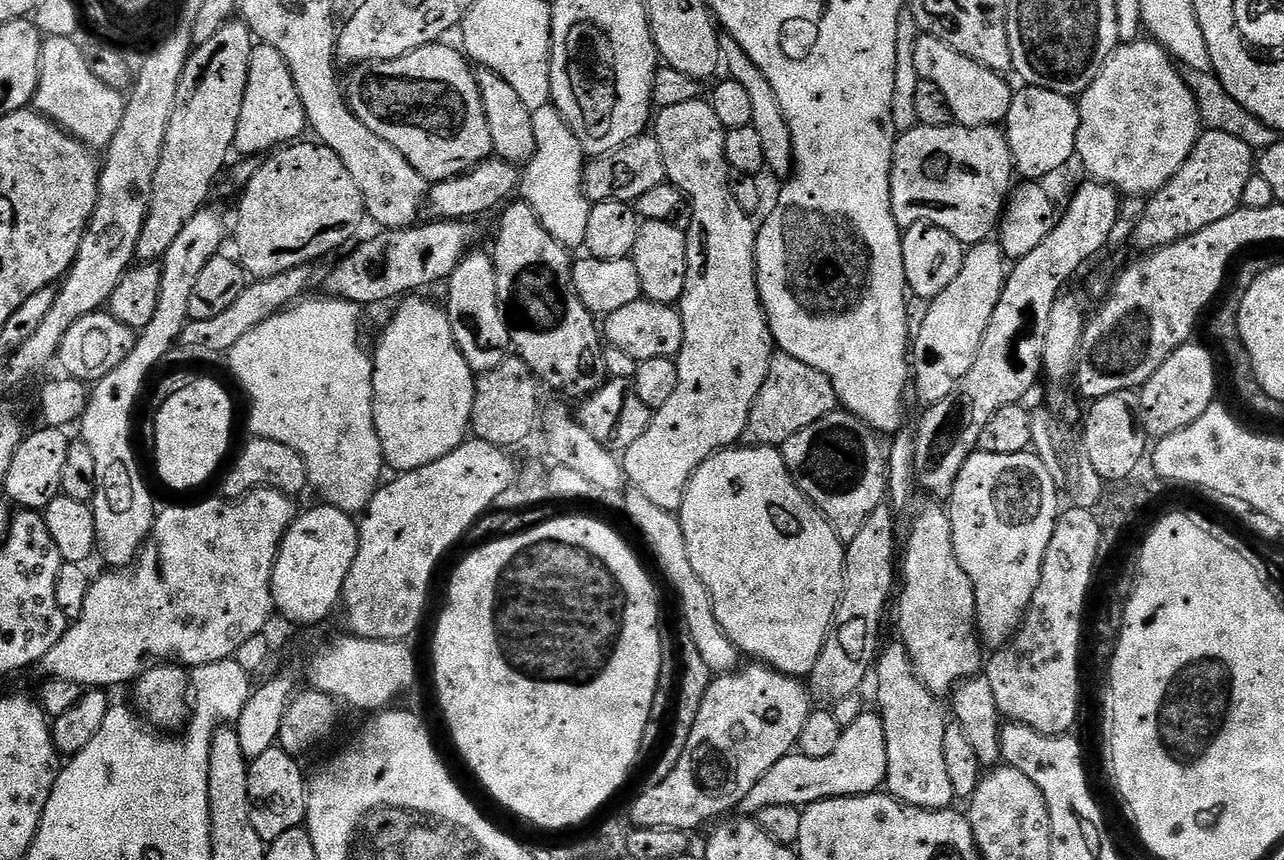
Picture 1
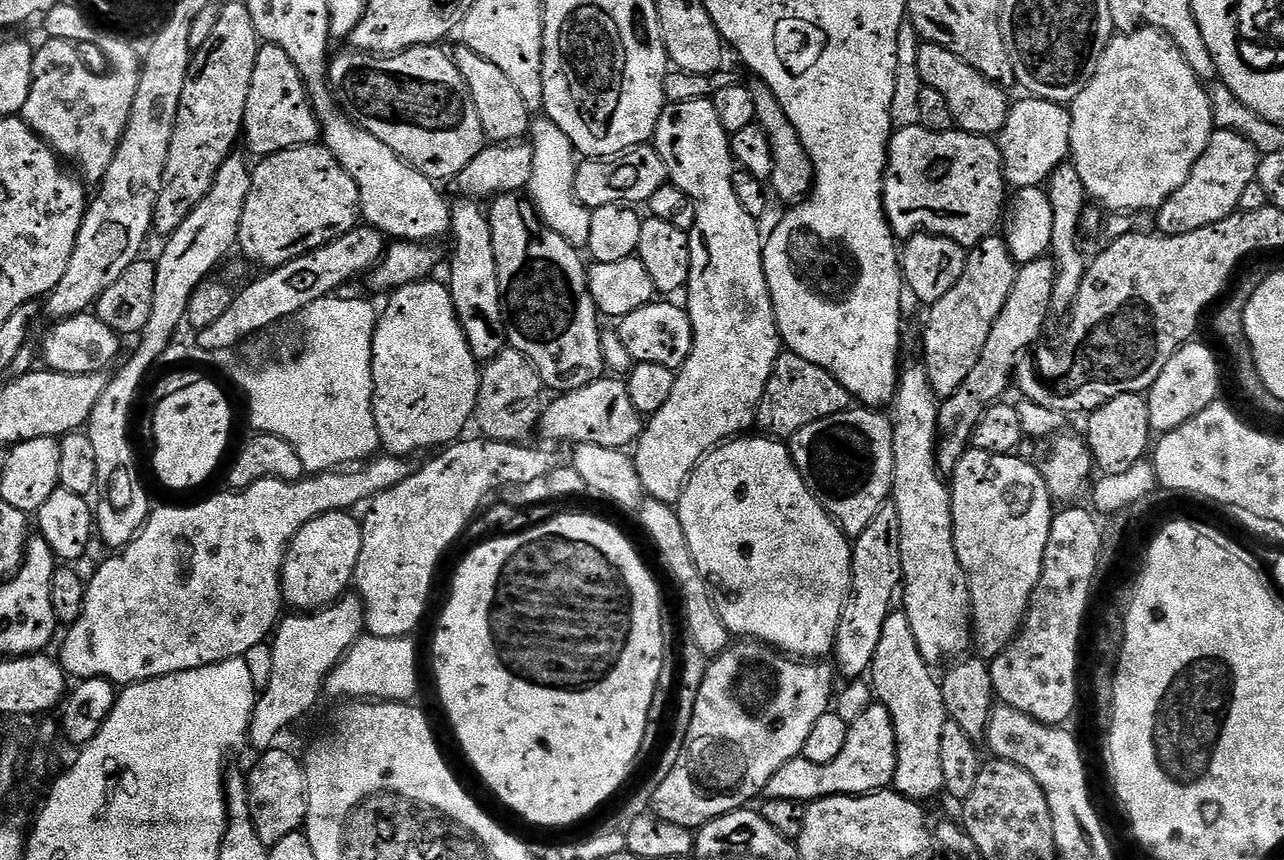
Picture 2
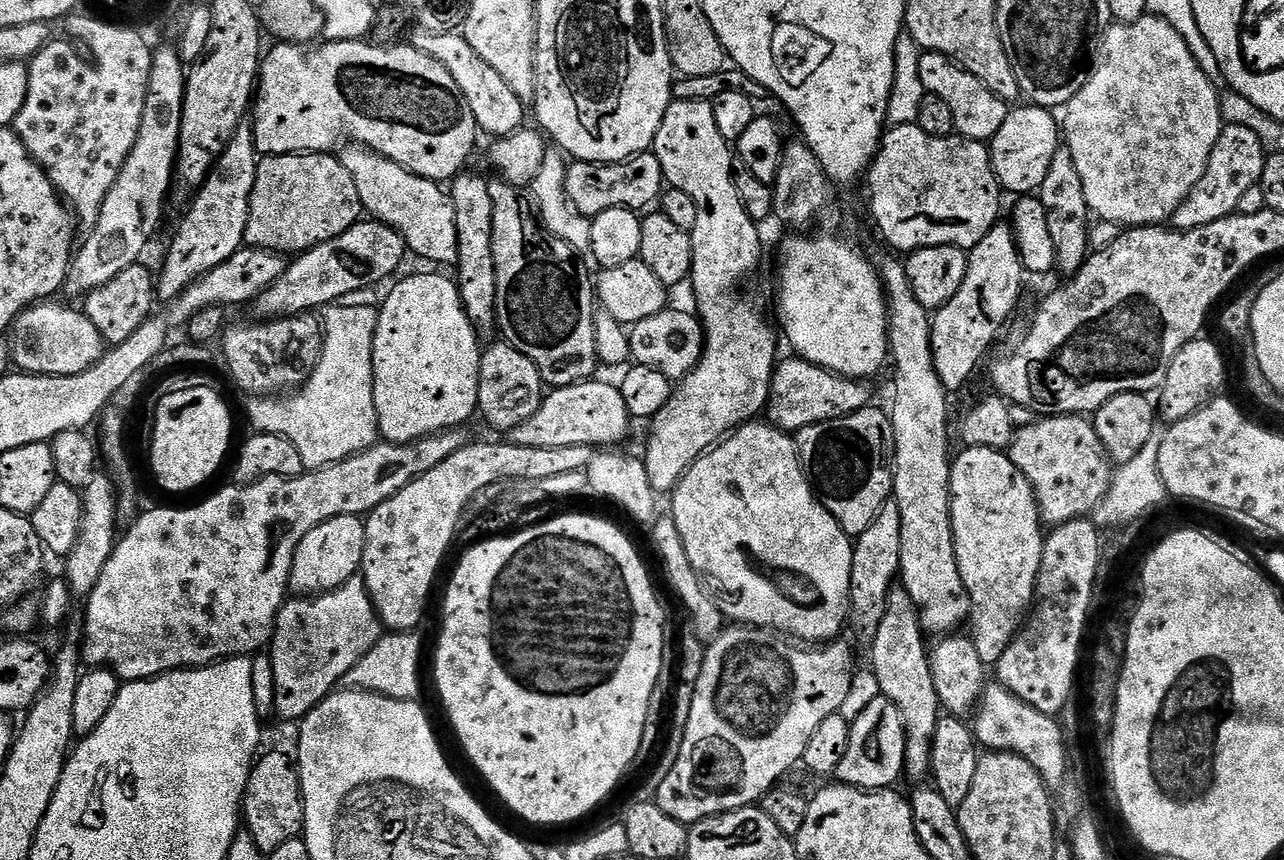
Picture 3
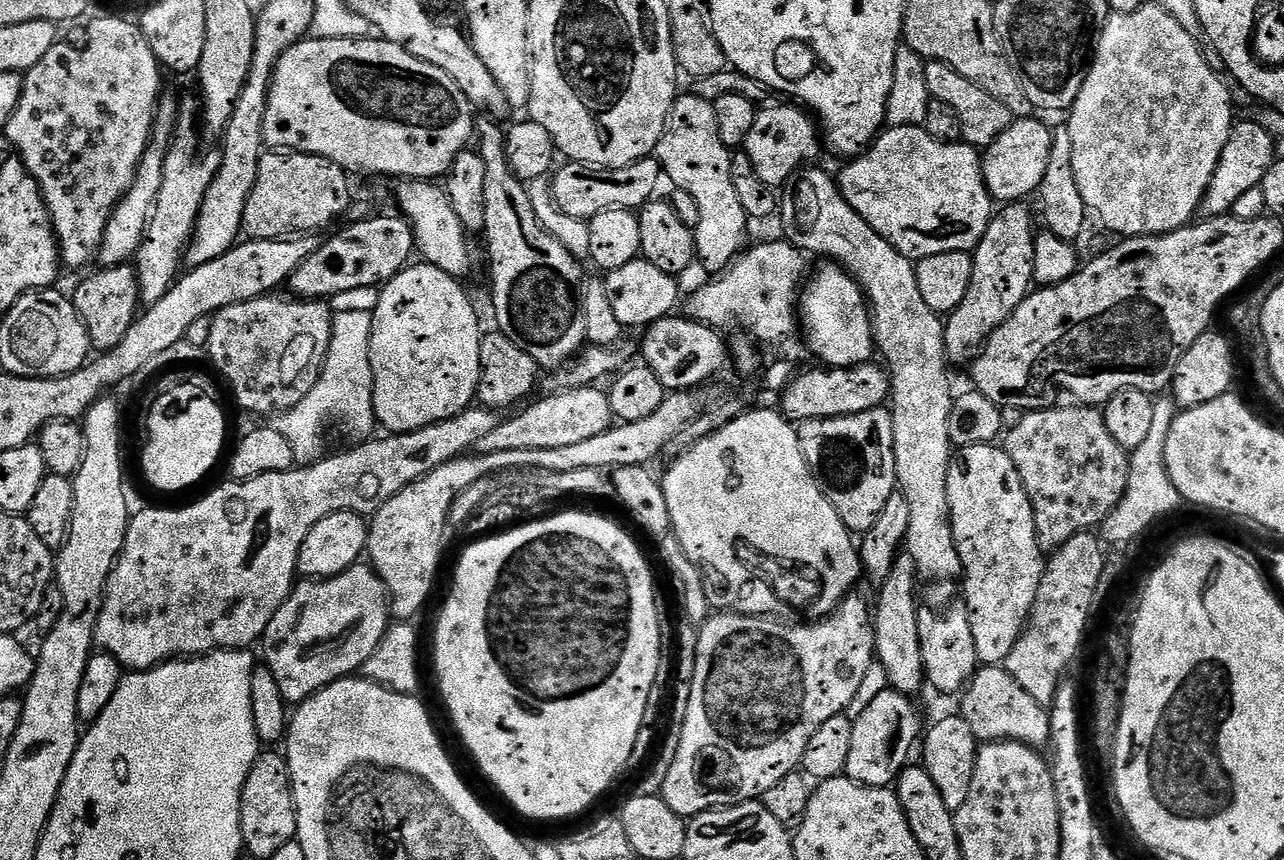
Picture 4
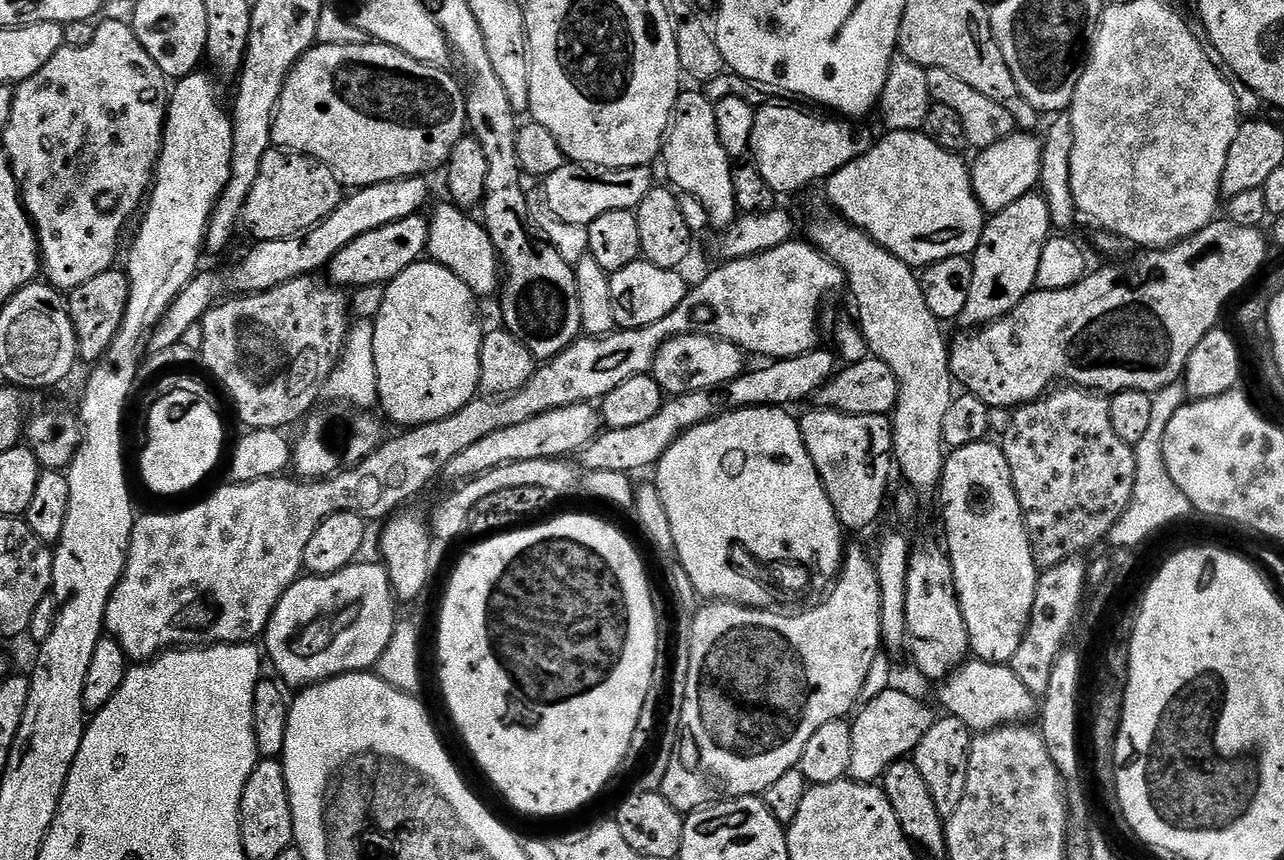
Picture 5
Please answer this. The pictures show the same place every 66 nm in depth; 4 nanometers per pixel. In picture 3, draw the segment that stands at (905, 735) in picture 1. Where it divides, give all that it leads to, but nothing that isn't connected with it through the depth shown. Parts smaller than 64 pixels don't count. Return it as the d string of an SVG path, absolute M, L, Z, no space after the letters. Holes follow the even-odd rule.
M902 586L893 587L888 595L888 609L878 622L878 634L870 645L872 673L878 678L880 694L898 706L906 730L906 758L904 771L907 779L924 782L932 770L932 739L942 709L934 690L932 667L928 661L929 645L924 645L926 633L920 627L920 616L912 604L910 594Z

